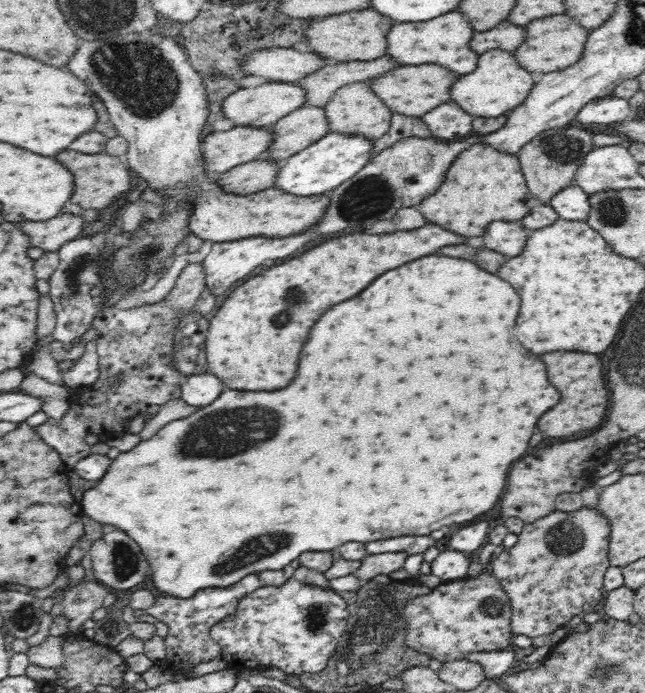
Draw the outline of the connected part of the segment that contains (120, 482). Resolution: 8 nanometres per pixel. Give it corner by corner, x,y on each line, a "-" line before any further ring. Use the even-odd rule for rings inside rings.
426,256
416,262
408,262
396,270
382,274
374,280
362,294
342,304
332,306
312,328
310,338
300,354
298,374
290,386
276,392
238,392
226,390
218,396
216,402
201,407
189,417
169,422
152,438
140,441
133,450
122,452
113,460
106,474
98,484
87,490
80,500
83,514
90,516
102,525
112,525
124,530
133,538
147,556
150,576
156,590
162,595
174,598
193,598
198,590
210,587
225,587
242,580
246,575
260,574
262,570
280,570
296,560
302,552
326,552
342,546
344,542
372,542
380,538
396,536
424,536
442,526
470,522
476,516
488,512
500,500
506,476
510,466
526,454
528,442
534,434
536,422
540,416
560,402
558,390
546,380
546,368
540,360
530,358
520,344
502,344
508,338
508,330
516,324
520,310
520,296
496,274
490,274
478,268
470,260
446,258
446,256
-
248,406
262,406
278,412
280,426
276,438
270,438
260,448
250,448
238,456
230,458
206,458
206,456
188,456
178,452
184,438
194,424
204,420
208,414
220,410
236,410

